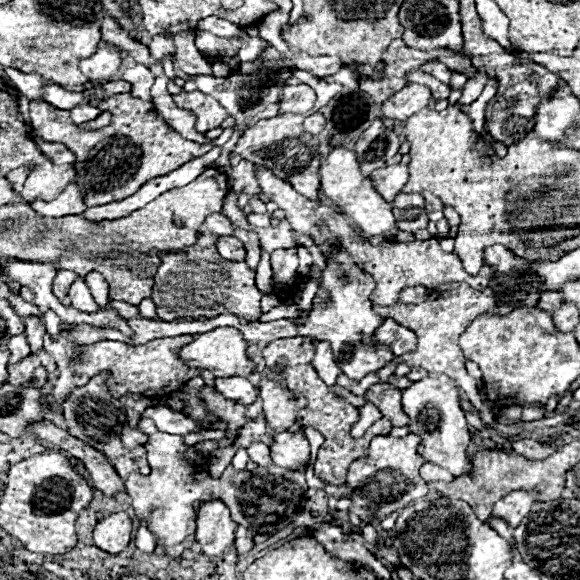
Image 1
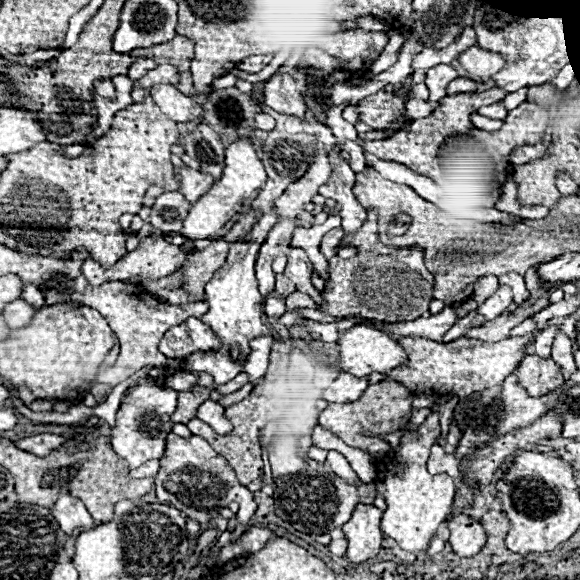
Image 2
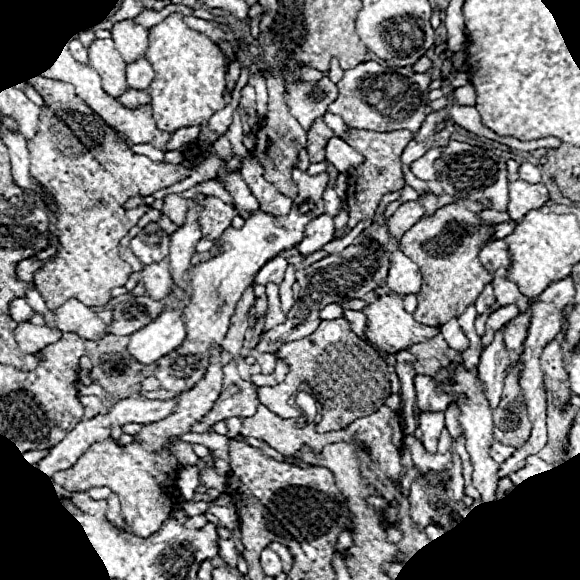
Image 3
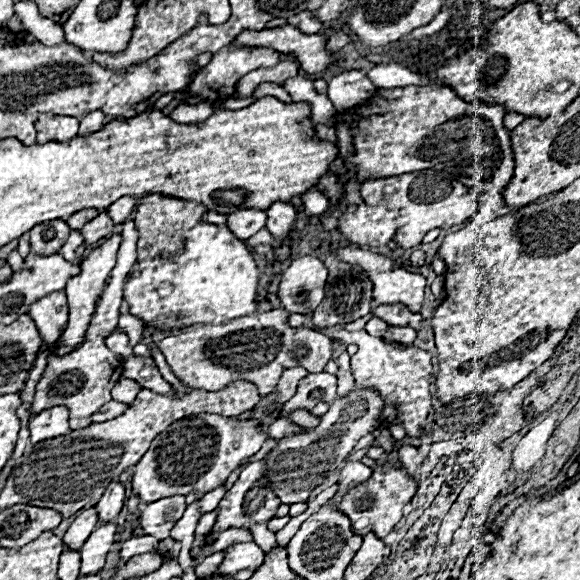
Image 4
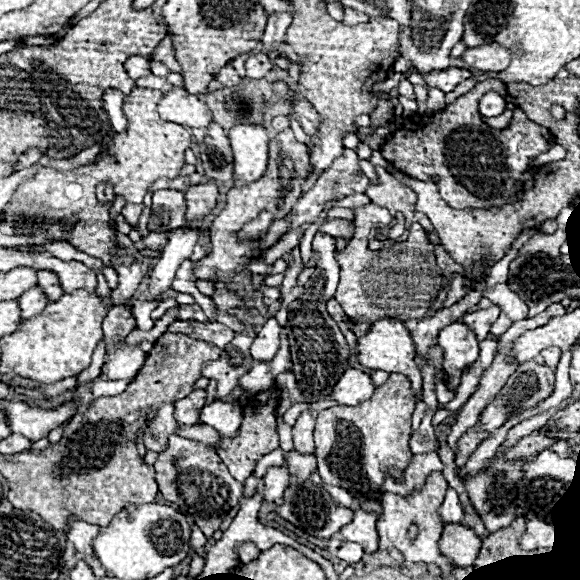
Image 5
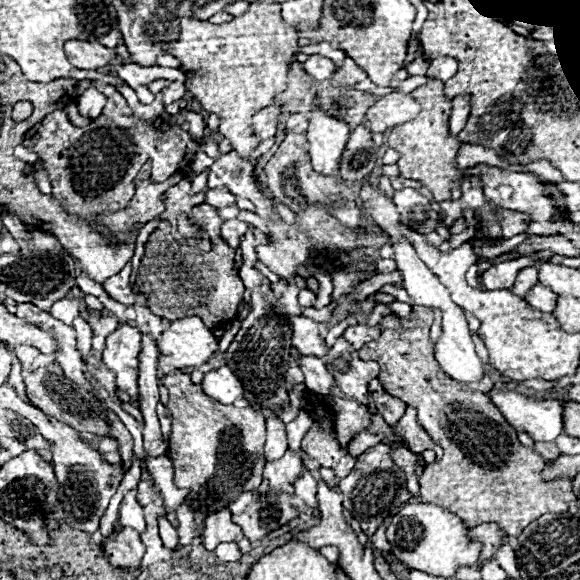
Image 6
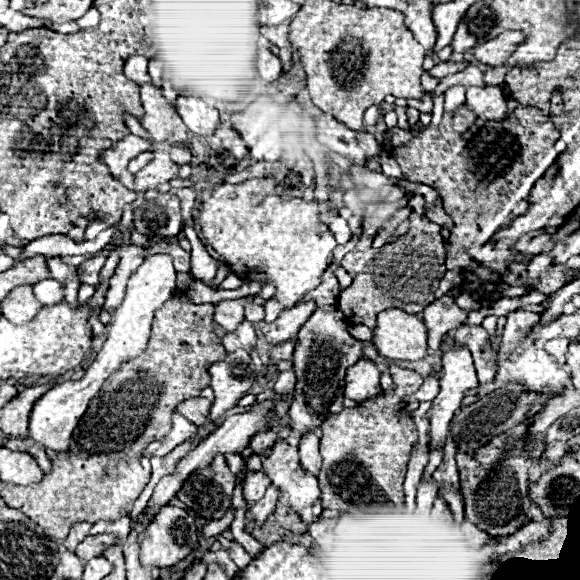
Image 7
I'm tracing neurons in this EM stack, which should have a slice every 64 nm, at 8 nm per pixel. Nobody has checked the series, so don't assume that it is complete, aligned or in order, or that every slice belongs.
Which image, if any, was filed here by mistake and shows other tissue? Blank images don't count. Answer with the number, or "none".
4

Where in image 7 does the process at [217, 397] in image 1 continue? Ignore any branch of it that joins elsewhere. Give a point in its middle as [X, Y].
[366, 450]

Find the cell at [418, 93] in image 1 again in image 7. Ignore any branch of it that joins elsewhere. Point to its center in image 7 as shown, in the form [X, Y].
[202, 119]

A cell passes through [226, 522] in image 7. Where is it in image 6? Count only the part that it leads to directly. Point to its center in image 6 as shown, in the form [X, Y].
[379, 541]

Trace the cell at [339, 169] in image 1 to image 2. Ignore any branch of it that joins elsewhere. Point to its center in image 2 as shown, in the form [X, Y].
[243, 173]

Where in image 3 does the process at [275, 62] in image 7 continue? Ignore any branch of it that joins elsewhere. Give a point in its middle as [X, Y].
[93, 405]

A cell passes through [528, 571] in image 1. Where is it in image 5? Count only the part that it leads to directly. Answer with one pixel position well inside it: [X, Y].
[83, 575]

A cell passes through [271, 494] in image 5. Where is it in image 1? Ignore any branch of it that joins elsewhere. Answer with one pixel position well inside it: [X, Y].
[289, 450]

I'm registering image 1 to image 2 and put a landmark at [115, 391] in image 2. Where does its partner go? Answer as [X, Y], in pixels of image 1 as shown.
[464, 391]

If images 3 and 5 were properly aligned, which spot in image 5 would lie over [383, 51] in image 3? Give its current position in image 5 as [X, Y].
[161, 512]

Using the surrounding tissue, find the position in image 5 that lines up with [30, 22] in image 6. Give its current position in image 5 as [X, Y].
[549, 22]

